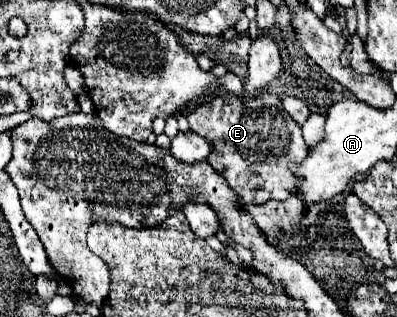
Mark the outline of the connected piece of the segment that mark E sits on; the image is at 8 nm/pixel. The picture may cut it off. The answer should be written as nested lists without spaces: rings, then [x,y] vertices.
[[[262,93],[254,99],[240,99],[238,95],[222,95],[212,97],[198,103],[188,115],[190,129],[198,135],[206,137],[214,145],[214,153],[208,157],[208,163],[228,181],[228,185],[236,191],[236,195],[244,203],[262,205],[270,199],[286,199],[296,193],[300,179],[296,179],[288,167],[288,163],[302,163],[308,157],[308,147],[302,139],[300,125],[284,111],[282,99],[270,93]]]

